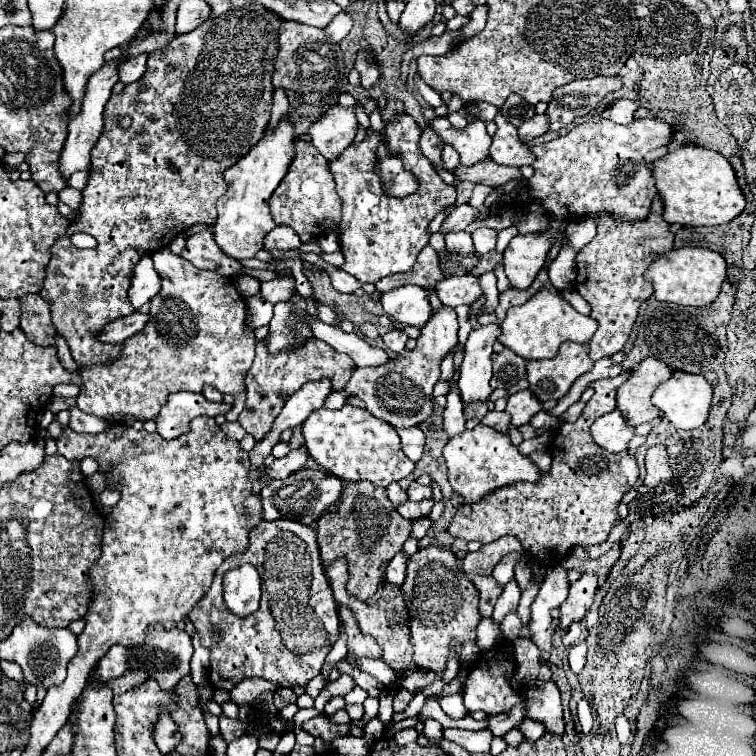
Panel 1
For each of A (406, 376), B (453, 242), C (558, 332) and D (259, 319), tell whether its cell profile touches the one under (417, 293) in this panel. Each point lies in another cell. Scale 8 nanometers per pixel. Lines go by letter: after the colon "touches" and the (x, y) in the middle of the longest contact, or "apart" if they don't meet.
A: touches (427, 320)
B: apart
C: apart
D: apart

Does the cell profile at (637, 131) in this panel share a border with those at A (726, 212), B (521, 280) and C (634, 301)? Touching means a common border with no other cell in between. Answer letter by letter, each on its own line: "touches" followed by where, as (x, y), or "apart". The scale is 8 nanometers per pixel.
A: touches (653, 181)
B: touches (559, 220)
C: touches (629, 221)

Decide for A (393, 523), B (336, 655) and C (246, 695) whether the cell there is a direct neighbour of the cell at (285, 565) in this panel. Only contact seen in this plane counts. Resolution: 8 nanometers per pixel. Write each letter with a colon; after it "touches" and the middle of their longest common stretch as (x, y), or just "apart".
A: touches (317, 544)
B: touches (330, 650)
C: touches (252, 677)

